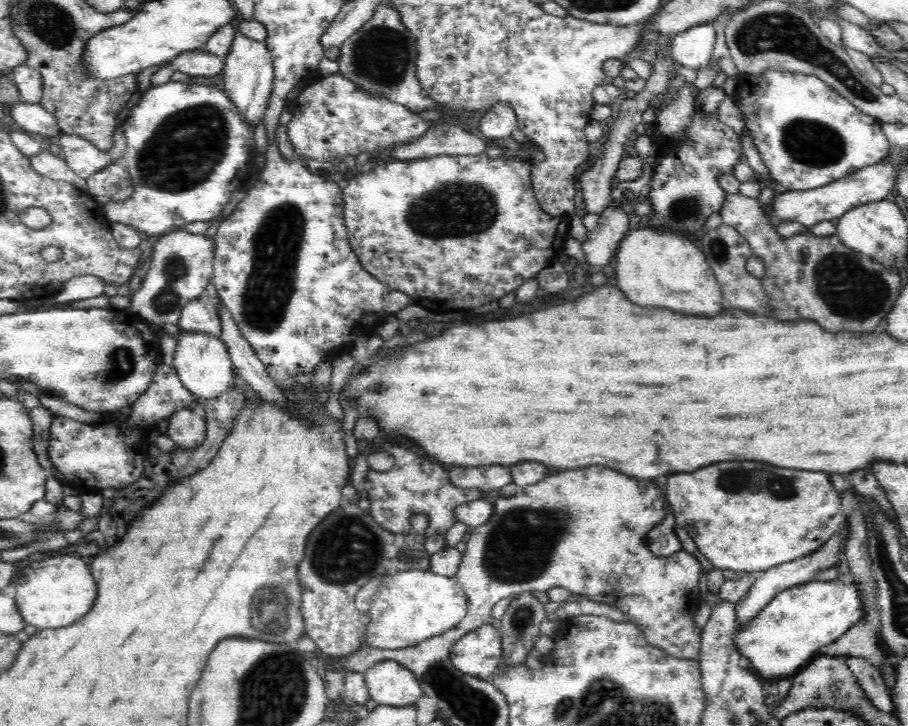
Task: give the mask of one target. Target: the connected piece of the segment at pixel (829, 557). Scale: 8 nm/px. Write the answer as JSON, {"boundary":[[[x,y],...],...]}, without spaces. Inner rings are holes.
{"boundary":[[[844,526],[841,532],[836,532],[828,542],[825,542],[816,551],[804,556],[804,558],[785,562],[759,573],[756,582],[750,586],[750,590],[748,590],[748,592],[746,592],[737,603],[735,603],[735,611],[737,614],[736,622],[738,627],[746,627],[749,624],[748,622],[750,622],[750,620],[752,620],[762,608],[768,606],[770,600],[772,600],[772,598],[774,598],[779,592],[814,580],[815,574],[818,570],[838,566],[837,562],[839,561],[839,554],[842,553],[843,550],[840,540],[844,542],[848,533],[849,528]]]}

